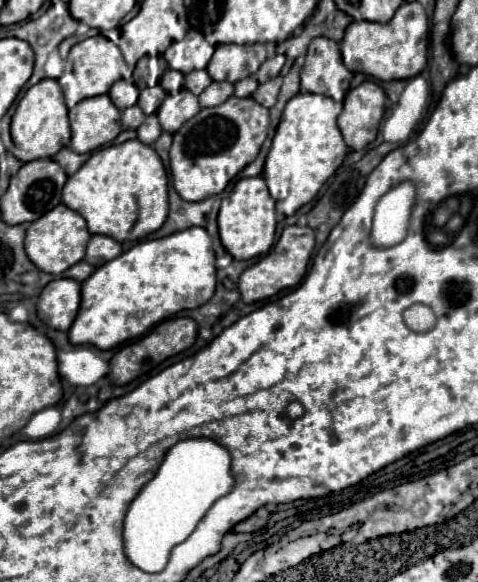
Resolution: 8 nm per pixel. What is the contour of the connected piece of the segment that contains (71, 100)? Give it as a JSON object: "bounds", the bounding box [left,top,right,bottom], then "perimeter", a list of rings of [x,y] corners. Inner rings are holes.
{"bounds":[59,30,132,108],"perimeter":[[[109,30],[104,33],[99,32],[99,36],[87,38],[87,40],[79,42],[79,44],[75,44],[75,46],[71,48],[69,58],[67,58],[67,62],[69,62],[71,68],[65,66],[65,72],[63,72],[63,76],[59,78],[59,84],[61,84],[63,94],[65,94],[65,104],[67,104],[67,108],[73,108],[77,102],[81,102],[81,100],[85,100],[85,98],[93,98],[93,96],[107,94],[109,88],[113,86],[113,82],[117,82],[119,78],[126,78],[129,75],[132,76],[132,74],[127,74],[129,70],[126,68],[127,65],[125,60],[123,60],[123,54],[121,54],[121,50],[117,48],[117,46],[119,47],[119,41],[117,44],[114,43],[111,40],[112,37],[115,38],[116,34],[111,33]]]}

